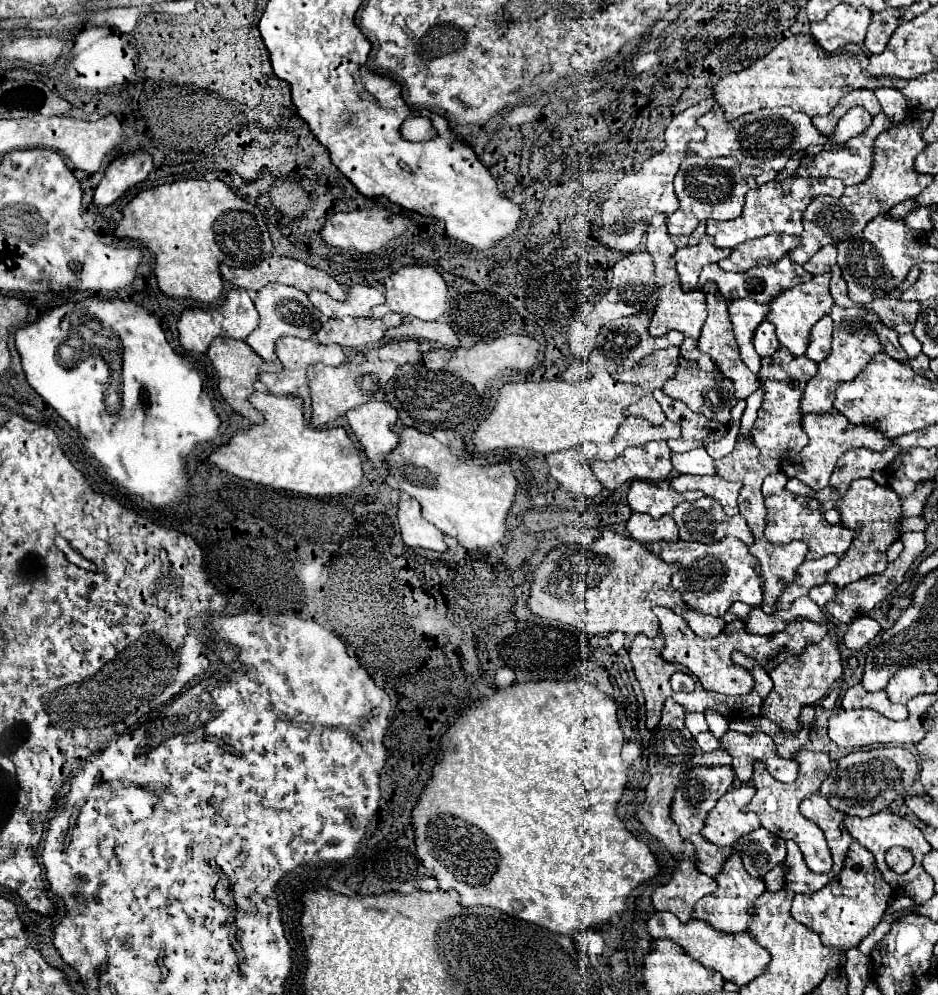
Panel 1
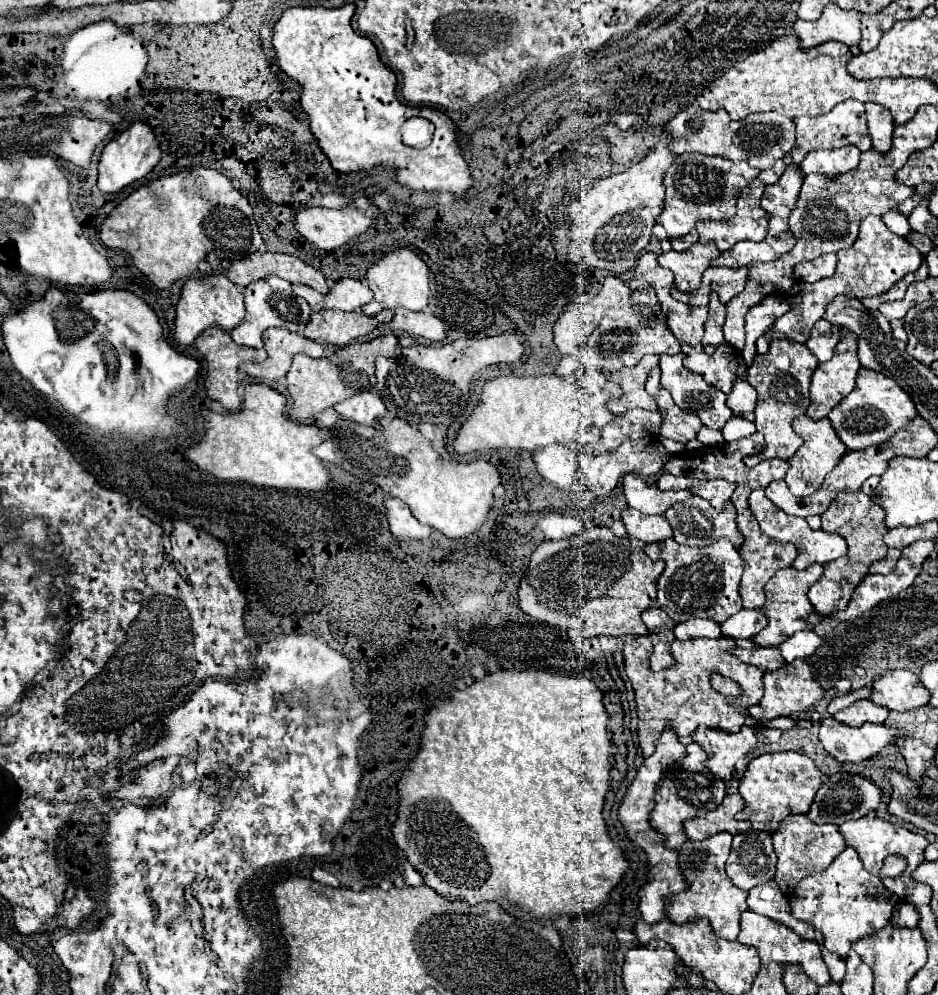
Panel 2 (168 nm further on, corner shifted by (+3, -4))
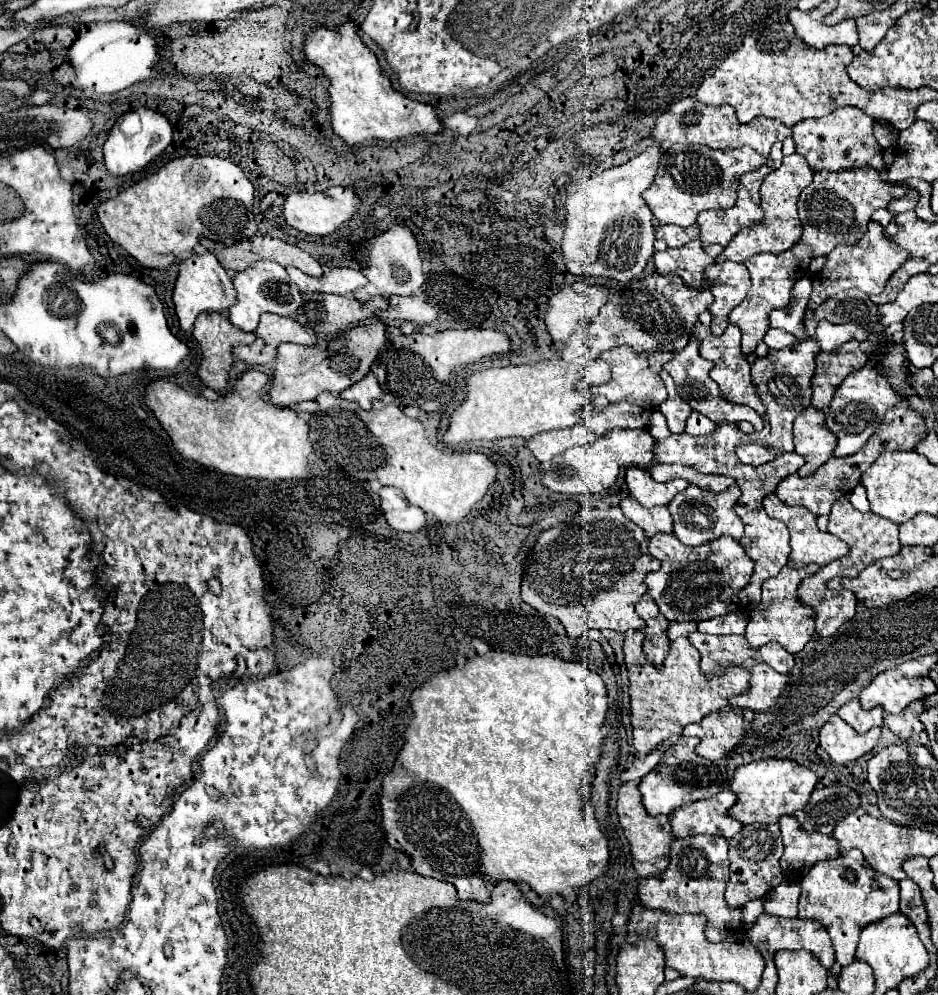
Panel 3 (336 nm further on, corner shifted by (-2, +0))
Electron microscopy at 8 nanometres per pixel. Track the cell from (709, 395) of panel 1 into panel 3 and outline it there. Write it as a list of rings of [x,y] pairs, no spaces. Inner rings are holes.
[[[689,340],[689,344],[675,352],[673,354],[673,360],[669,360],[665,366],[663,366],[671,378],[675,380],[675,386],[677,386],[677,394],[697,412],[701,412],[703,416],[707,416],[709,420],[713,420],[715,424],[725,424],[725,422],[739,422],[739,420],[747,420],[751,424],[761,424],[761,430],[763,430],[763,420],[759,418],[759,414],[749,408],[749,406],[741,406],[741,404],[733,404],[729,400],[725,400],[719,392],[719,386],[709,378],[709,370],[713,368],[713,362],[711,360],[705,360],[701,358],[699,354],[699,340]]]

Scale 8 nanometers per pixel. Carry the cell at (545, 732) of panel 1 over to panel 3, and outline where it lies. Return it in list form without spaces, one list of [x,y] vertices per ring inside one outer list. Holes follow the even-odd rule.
[[[489,652],[485,656],[475,656],[463,668],[453,668],[429,678],[411,696],[411,708],[415,710],[413,722],[405,730],[405,746],[401,748],[393,770],[383,780],[381,812],[387,842],[395,850],[403,850],[413,864],[413,870],[421,876],[431,876],[443,882],[451,882],[457,888],[457,896],[463,900],[489,902],[491,890],[497,882],[527,882],[543,900],[551,896],[567,894],[569,888],[581,888],[589,882],[601,878],[609,868],[609,842],[599,828],[595,814],[585,816],[583,808],[591,798],[591,778],[595,776],[595,764],[601,758],[603,734],[601,729],[605,714],[609,710],[607,690],[601,676],[589,670],[585,664],[563,662],[553,656],[515,656],[509,652]]]

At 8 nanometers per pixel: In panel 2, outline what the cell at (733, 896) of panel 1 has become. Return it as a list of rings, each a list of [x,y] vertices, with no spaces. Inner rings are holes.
[[[720,832],[700,842],[688,840],[682,844],[682,848],[678,848],[678,864],[682,868],[682,874],[686,876],[688,890],[666,900],[666,918],[670,922],[684,924],[694,918],[706,918],[718,936],[736,940],[740,932],[740,914],[746,910],[746,892],[736,888],[724,870],[730,844],[732,836],[728,832]]]

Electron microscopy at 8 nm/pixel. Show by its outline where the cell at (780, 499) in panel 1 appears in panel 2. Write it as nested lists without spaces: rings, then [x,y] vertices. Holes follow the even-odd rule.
[[[756,488],[752,494],[750,494],[750,510],[754,512],[760,528],[764,534],[768,534],[770,538],[778,540],[778,542],[792,542],[798,550],[798,556],[794,558],[792,566],[796,570],[804,570],[808,568],[810,564],[828,564],[840,556],[846,556],[848,548],[846,548],[846,542],[836,536],[836,534],[828,534],[828,532],[822,532],[822,530],[810,530],[808,522],[804,518],[796,518],[796,516],[788,516],[786,512],[782,512],[778,506],[774,506],[768,496],[764,494],[764,488]]]

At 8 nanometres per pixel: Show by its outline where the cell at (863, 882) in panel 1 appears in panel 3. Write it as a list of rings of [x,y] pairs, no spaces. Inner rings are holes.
[[[849,850],[839,858],[815,864],[801,880],[797,916],[817,920],[827,928],[833,942],[835,958],[841,966],[847,966],[851,964],[851,960],[855,960],[859,932],[867,924],[883,920],[895,912],[899,912],[899,884],[867,866],[859,850]]]

